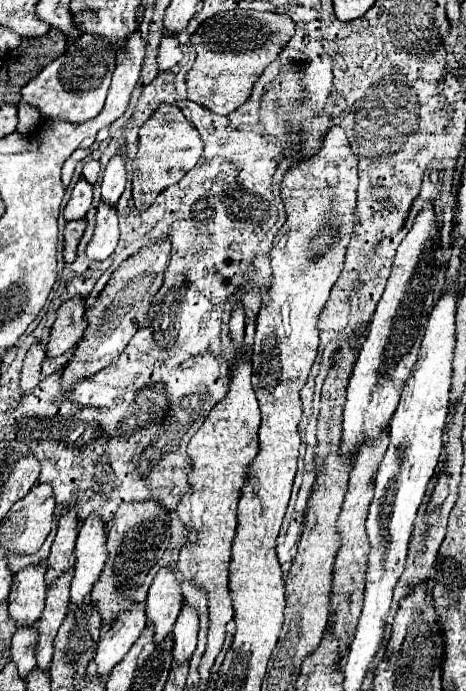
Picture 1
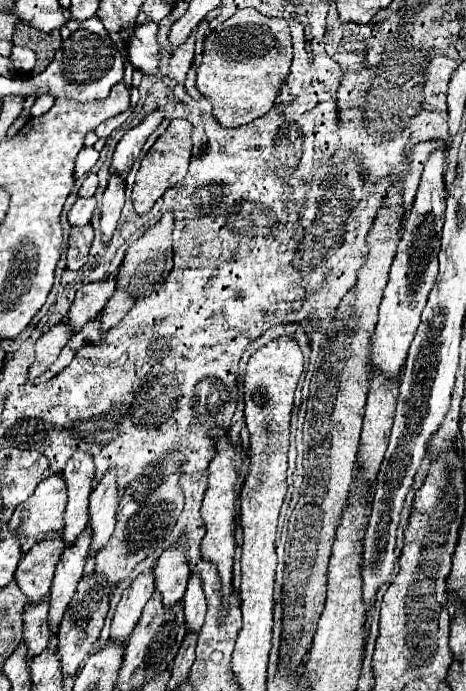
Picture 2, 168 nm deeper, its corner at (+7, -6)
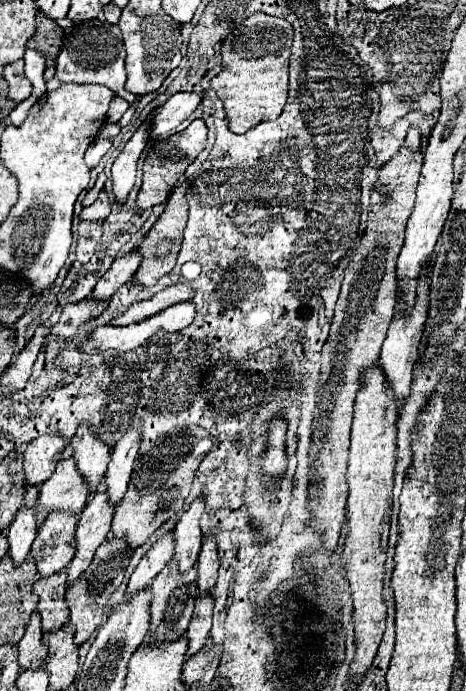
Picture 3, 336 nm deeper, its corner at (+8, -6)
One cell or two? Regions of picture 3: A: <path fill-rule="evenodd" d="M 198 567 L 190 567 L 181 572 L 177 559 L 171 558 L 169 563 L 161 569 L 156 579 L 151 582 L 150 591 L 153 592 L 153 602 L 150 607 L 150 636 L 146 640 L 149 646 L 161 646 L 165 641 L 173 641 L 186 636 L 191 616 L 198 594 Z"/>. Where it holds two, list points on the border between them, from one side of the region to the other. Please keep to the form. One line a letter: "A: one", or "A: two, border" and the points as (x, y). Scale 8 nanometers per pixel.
A: one

